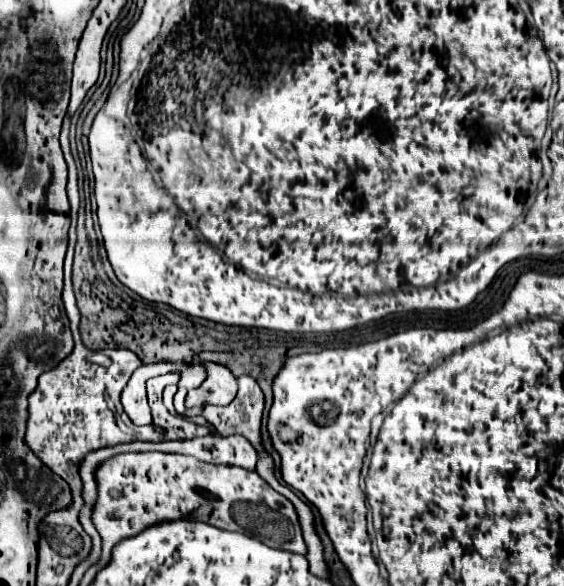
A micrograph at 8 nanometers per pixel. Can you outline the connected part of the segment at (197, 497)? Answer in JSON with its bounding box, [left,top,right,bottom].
[93,453,307,569]

